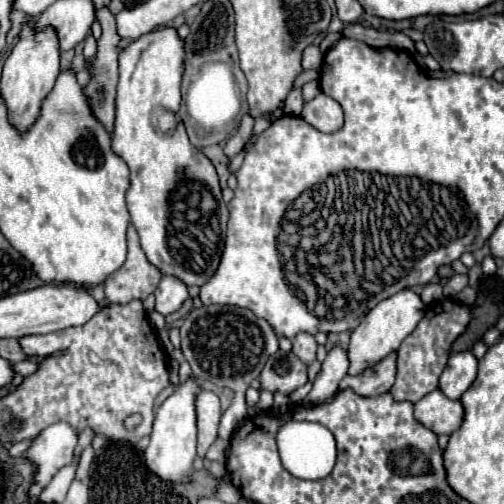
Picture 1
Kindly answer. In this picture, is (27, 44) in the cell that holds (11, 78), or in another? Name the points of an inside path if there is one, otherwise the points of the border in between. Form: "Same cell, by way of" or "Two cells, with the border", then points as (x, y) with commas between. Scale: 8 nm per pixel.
Same cell, by way of (15, 60)

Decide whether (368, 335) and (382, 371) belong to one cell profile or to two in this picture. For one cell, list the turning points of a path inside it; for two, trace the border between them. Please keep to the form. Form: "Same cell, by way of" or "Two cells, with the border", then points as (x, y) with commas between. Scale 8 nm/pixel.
Two cells, with the border (348, 374), (354, 376), (361, 373), (367, 366), (375, 365), (375, 362), (381, 361), (387, 354), (397, 350)

